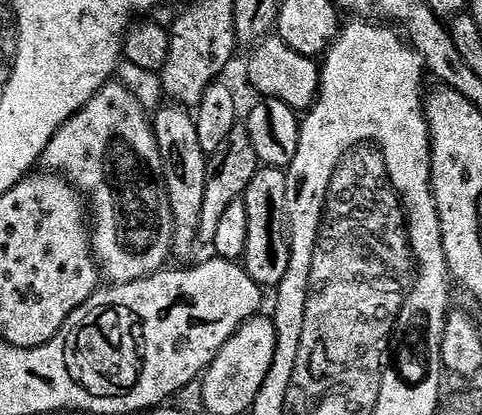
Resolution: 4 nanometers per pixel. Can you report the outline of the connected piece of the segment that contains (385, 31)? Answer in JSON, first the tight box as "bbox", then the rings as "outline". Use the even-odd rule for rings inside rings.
{"bbox":[299,22,445,256],"outline":[[[379,22],[351,23],[355,24],[349,25],[348,28],[346,25],[327,49],[319,73],[318,97],[302,117],[299,130],[305,130],[305,146],[311,144],[311,156],[305,154],[305,160],[311,158],[311,162],[317,162],[317,182],[319,188],[325,188],[331,170],[329,166],[333,164],[329,165],[329,158],[319,156],[325,154],[335,158],[339,150],[345,150],[357,140],[375,138],[375,146],[379,151],[377,158],[383,164],[385,184],[389,188],[397,184],[409,202],[413,216],[413,244],[419,250],[419,256],[445,256],[441,222],[431,189],[431,135],[427,129],[427,116],[423,112],[425,92],[419,89],[423,84],[423,76],[425,77],[423,58],[394,27],[384,26]],[[321,140],[327,140],[331,148],[323,150]]]}

